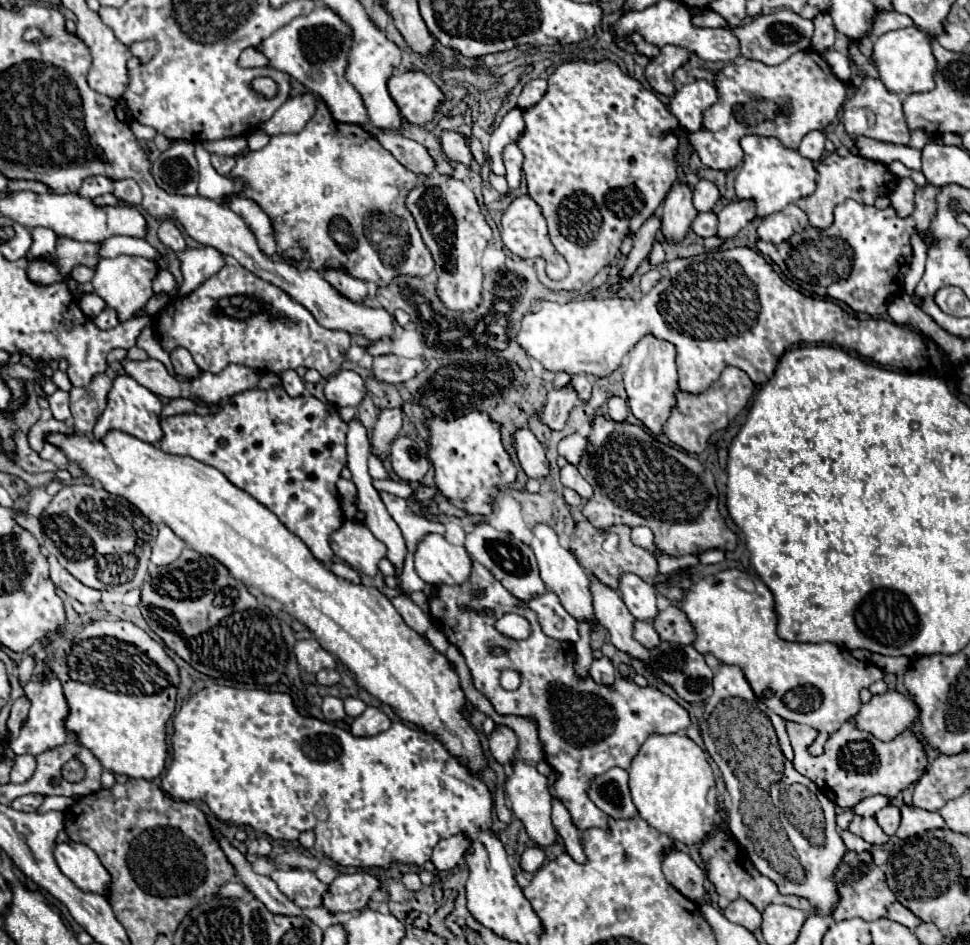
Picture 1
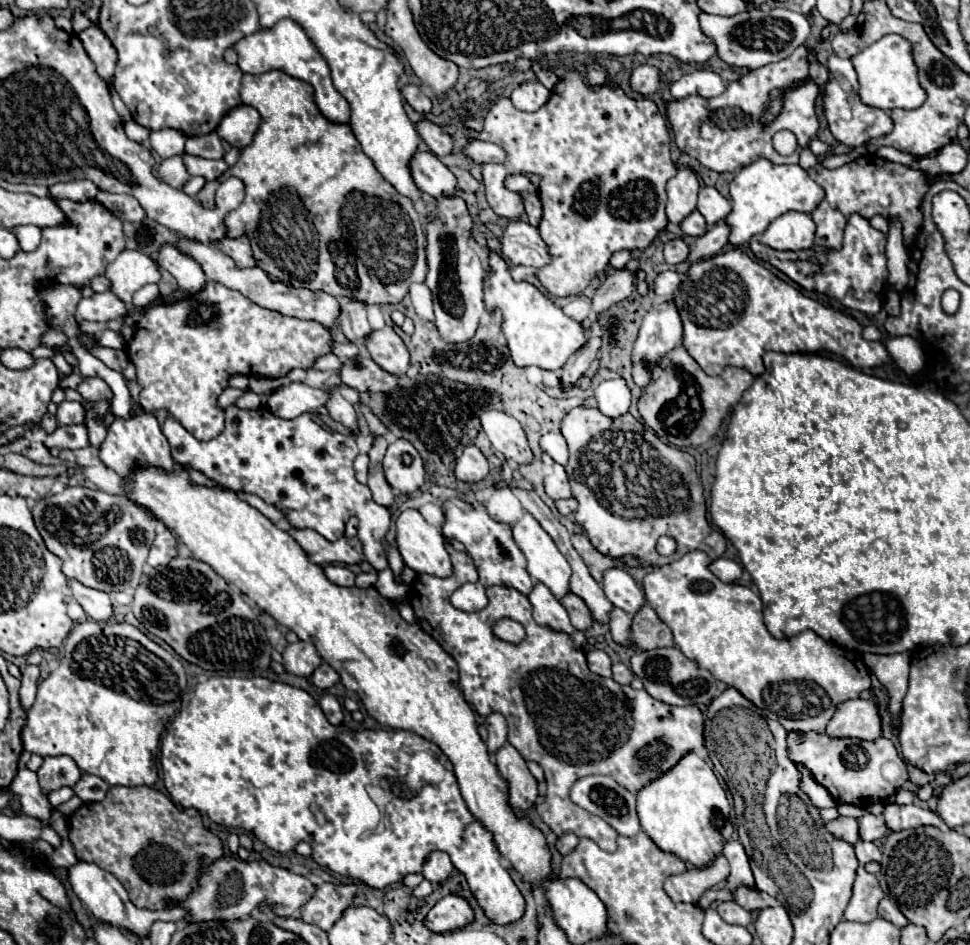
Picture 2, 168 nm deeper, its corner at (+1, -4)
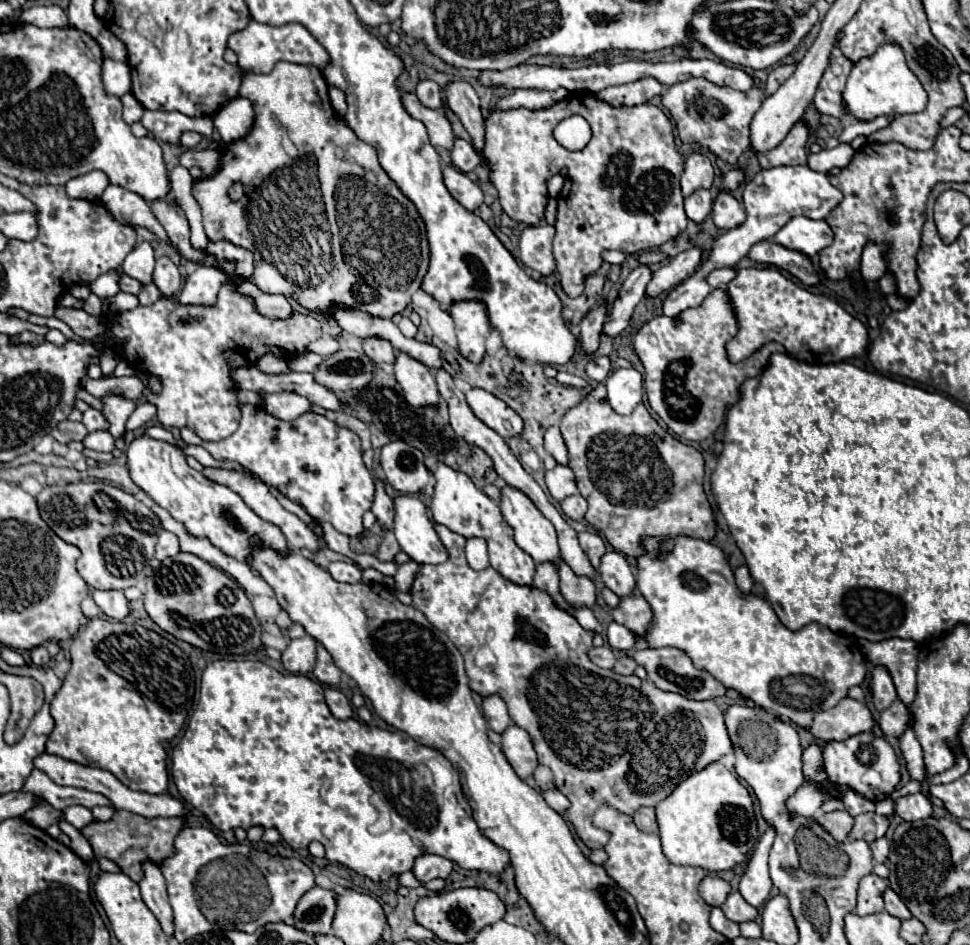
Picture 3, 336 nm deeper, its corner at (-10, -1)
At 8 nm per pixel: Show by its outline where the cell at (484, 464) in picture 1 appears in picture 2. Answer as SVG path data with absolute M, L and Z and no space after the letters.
M470 444L464 448L464 454L454 464L454 474L458 480L464 482L478 482L488 474L488 462L482 452Z

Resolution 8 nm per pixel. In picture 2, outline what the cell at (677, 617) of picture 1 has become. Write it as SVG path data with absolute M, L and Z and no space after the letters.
M644 604L634 616L632 616L632 628L630 628L630 642L636 644L640 650L654 650L654 648L666 648L674 646L672 632L660 618L656 618L656 612Z

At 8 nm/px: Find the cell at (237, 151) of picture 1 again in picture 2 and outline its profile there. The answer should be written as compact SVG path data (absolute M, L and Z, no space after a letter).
M210 132L204 136L190 136L186 140L186 154L218 160L224 156L224 146L222 146L222 140L216 132Z

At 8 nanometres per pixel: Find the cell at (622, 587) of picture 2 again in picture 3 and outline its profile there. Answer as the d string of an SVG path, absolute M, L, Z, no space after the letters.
M617 551L605 553L601 557L599 575L601 575L605 587L609 587L617 597L633 595L635 593L633 569L629 567L627 559L621 553L617 553Z

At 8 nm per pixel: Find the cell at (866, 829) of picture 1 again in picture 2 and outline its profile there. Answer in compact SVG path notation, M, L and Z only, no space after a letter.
M836 818L826 822L826 830L830 834L834 834L840 840L846 840L848 844L856 844L858 842L858 826L854 818Z

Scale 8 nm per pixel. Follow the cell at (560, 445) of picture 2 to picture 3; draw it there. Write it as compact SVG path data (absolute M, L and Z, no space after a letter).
M549 427L545 433L545 449L547 453L551 453L555 457L557 463L567 465L569 463L569 455L567 455L567 445L563 443L563 435L559 431L559 427Z

